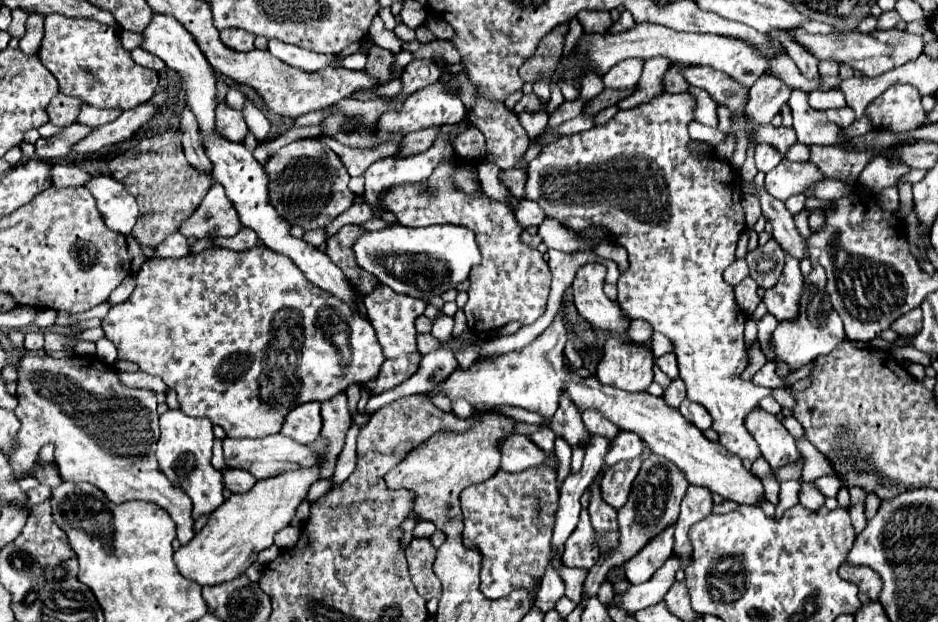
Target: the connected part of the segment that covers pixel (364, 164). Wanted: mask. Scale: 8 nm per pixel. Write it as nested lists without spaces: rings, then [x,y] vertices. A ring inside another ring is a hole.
[[[320,137],[320,139],[342,159],[342,163],[346,165],[346,169],[348,169],[348,173],[350,173],[352,177],[364,175],[366,169],[368,169],[376,159],[394,155],[394,145],[390,145],[390,143],[376,145],[374,148],[361,149],[347,147],[333,140],[332,137]]]

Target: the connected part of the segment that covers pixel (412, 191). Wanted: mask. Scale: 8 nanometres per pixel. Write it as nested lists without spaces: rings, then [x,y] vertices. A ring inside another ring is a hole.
[[[454,157],[450,161],[442,161],[426,181],[398,183],[398,185],[388,187],[388,191],[382,197],[382,209],[394,213],[396,221],[404,227],[428,227],[428,225],[452,223],[452,225],[462,225],[462,227],[474,231],[476,241],[478,241],[478,249],[482,253],[482,261],[478,265],[474,265],[474,269],[470,271],[470,277],[468,277],[470,289],[468,289],[468,303],[464,307],[464,313],[466,313],[470,331],[474,331],[474,333],[490,331],[496,327],[504,327],[510,321],[520,321],[522,325],[530,325],[546,311],[546,299],[548,299],[550,279],[552,279],[550,269],[548,269],[548,265],[538,249],[532,249],[520,241],[520,233],[524,229],[520,227],[520,223],[514,217],[514,211],[506,203],[500,203],[500,201],[490,199],[486,195],[470,197],[454,185],[452,175],[454,175],[458,165],[460,165],[460,161],[458,161],[458,157]]]

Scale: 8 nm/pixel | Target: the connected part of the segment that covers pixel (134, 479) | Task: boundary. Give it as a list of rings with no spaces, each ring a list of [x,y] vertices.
[[[28,351],[26,357],[18,361],[16,397],[18,407],[14,413],[22,427],[12,463],[18,477],[34,465],[40,447],[48,443],[46,425],[50,425],[50,429],[54,429],[50,443],[56,445],[56,465],[64,481],[88,481],[114,503],[158,503],[176,521],[178,541],[182,545],[192,541],[194,519],[190,497],[160,473],[154,455],[160,429],[156,395],[152,391],[126,387],[120,383],[118,373],[96,357],[74,355],[70,359],[54,359],[44,351]]]

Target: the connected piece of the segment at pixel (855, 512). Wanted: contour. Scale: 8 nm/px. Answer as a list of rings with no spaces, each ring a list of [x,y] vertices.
[[[858,503],[854,507],[850,507],[850,517],[852,517],[852,525],[856,533],[862,533],[862,529],[866,527],[866,515],[864,515],[864,503]]]

